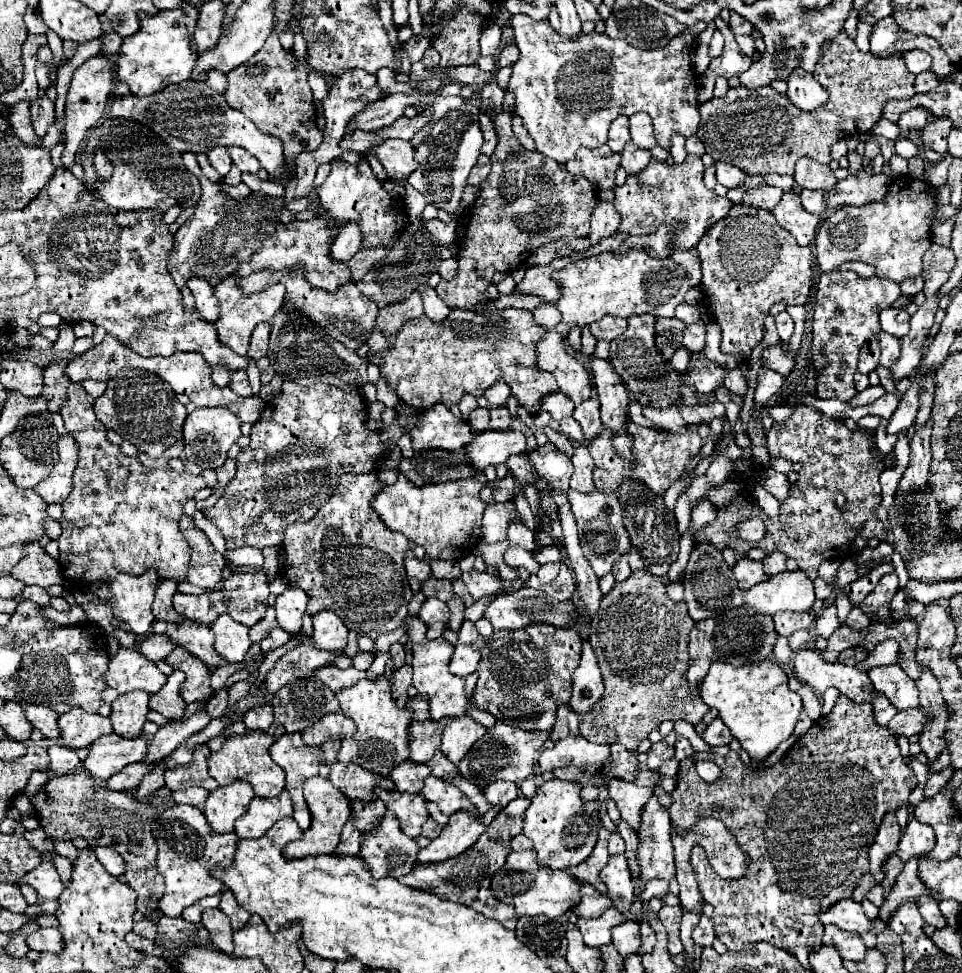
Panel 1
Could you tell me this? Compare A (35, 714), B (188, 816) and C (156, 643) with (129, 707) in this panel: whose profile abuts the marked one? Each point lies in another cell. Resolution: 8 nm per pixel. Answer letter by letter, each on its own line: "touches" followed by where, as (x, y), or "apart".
A: apart
B: apart
C: apart

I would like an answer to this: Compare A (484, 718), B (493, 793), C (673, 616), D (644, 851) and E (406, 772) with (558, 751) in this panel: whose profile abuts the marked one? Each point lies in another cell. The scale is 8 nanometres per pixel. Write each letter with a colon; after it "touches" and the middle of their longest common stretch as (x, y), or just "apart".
A: apart
B: apart
C: touches (592, 741)
D: apart
E: apart

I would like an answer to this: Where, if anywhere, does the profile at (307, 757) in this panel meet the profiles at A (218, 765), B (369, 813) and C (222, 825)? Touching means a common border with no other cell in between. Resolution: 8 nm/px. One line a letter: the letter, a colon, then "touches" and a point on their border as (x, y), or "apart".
A: touches (276, 762)
B: apart
C: apart

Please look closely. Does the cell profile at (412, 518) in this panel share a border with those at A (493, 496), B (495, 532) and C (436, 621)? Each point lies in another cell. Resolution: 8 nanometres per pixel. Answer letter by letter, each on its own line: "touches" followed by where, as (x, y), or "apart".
A: touches (480, 495)
B: touches (481, 523)
C: apart

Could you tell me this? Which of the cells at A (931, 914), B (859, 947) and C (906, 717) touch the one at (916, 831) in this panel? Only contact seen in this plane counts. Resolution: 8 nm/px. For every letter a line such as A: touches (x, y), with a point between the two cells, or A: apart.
A: apart
B: apart
C: apart

